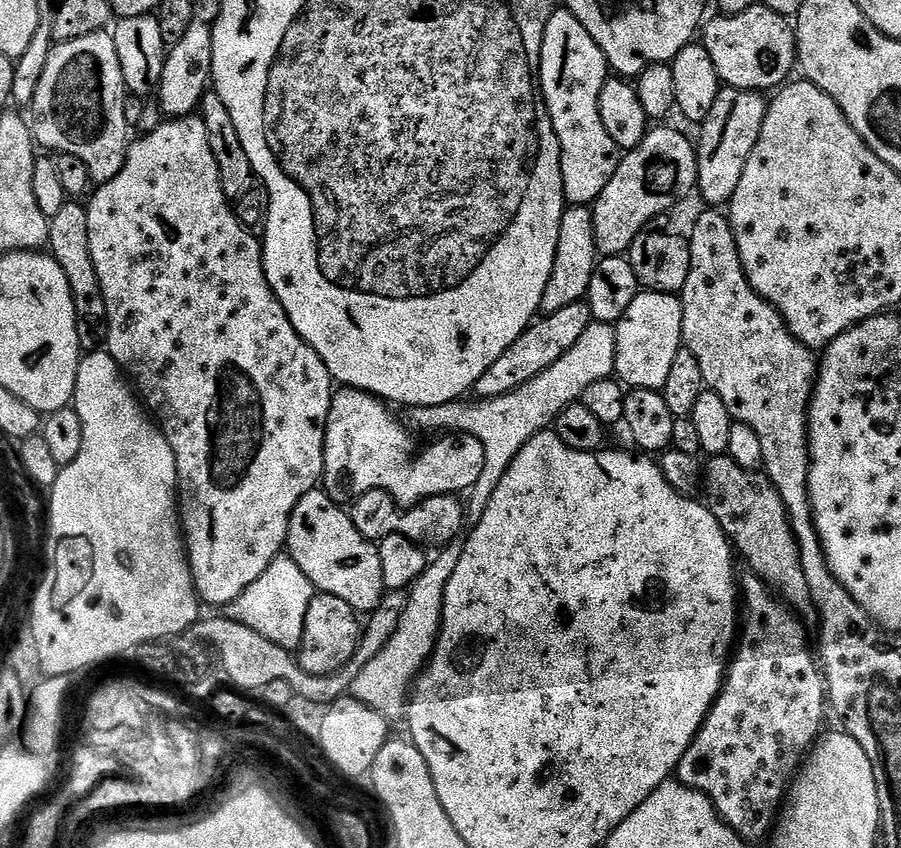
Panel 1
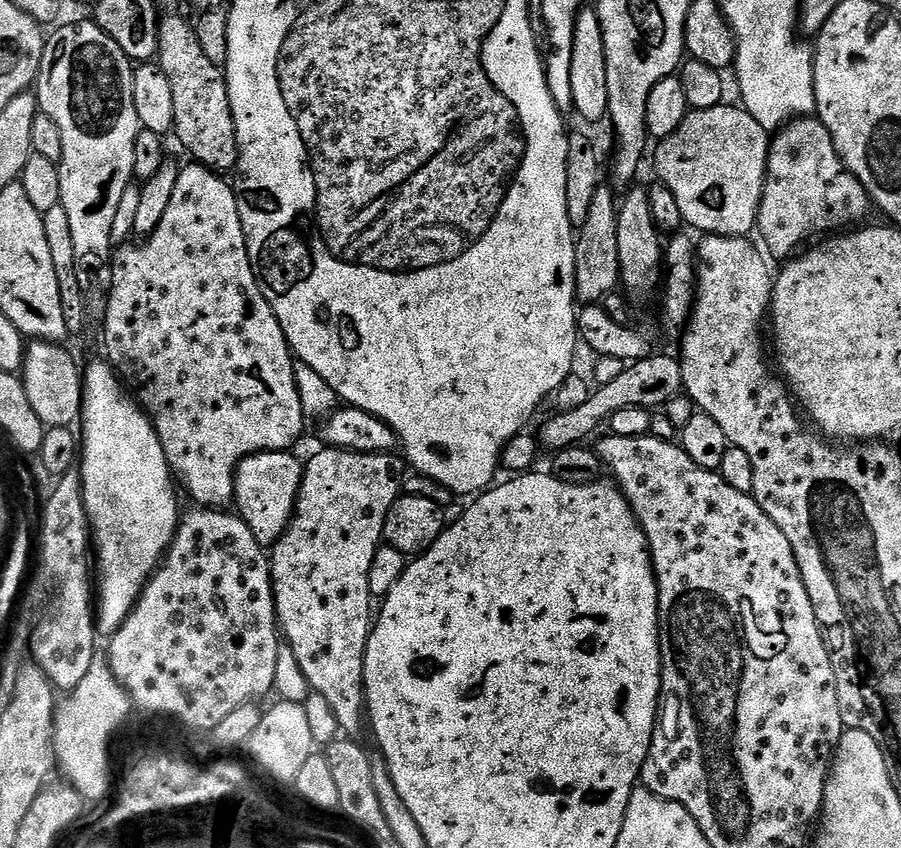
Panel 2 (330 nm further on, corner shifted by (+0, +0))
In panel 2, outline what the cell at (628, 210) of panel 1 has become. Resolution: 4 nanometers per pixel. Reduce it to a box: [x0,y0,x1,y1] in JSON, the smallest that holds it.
[655,102,770,237]

